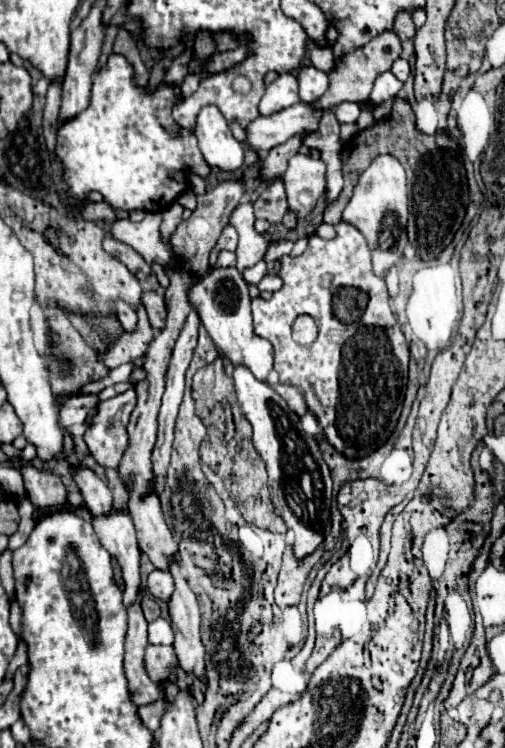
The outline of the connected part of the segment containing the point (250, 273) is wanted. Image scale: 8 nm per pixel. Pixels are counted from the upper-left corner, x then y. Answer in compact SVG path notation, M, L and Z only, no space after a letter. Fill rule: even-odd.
M260 260L256 266L246 268L242 274L244 274L244 280L246 280L248 284L258 286L258 284L260 284L260 280L266 276L266 262L264 262L264 260Z

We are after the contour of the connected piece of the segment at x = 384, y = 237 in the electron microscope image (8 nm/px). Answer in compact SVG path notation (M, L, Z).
M392 154L378 156L362 174L358 184L354 186L352 198L342 214L344 220L354 224L366 238L368 248L372 252L374 272L384 276L384 272L398 264L402 258L406 238L406 218L408 218L408 194L406 194L406 172L398 158Z

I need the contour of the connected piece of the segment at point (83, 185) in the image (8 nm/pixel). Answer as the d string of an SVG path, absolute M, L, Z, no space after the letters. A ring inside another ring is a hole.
M112 54L108 58L108 64L94 74L90 106L78 116L60 124L56 154L64 164L64 180L68 182L70 194L74 198L84 200L90 190L98 190L104 200L116 210L164 212L178 196L188 190L188 176L196 174L200 178L206 178L210 174L210 166L198 150L194 130L180 126L172 118L172 106L180 96L180 86L160 82L156 90L150 90L148 86L138 86L134 82L134 76L134 66L124 56Z

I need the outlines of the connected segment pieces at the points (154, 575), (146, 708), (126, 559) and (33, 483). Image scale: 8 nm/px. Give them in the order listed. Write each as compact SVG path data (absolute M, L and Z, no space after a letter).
M154 570L148 574L148 592L156 598L162 598L168 602L168 596L172 594L172 576L162 570Z
M158 700L158 702L152 702L152 704L144 704L144 706L138 706L138 716L142 720L142 724L150 730L150 732L156 732L160 728L160 716L164 714L164 708L168 708L164 704L164 700Z
M112 510L110 514L92 516L92 526L100 544L116 556L122 578L124 578L124 596L122 602L130 608L140 592L140 548L136 542L136 532L132 518L124 510Z
M32 464L20 466L24 486L28 492L28 498L34 502L34 506L44 508L48 512L52 510L64 510L66 506L66 490L62 480L44 468L36 468Z

